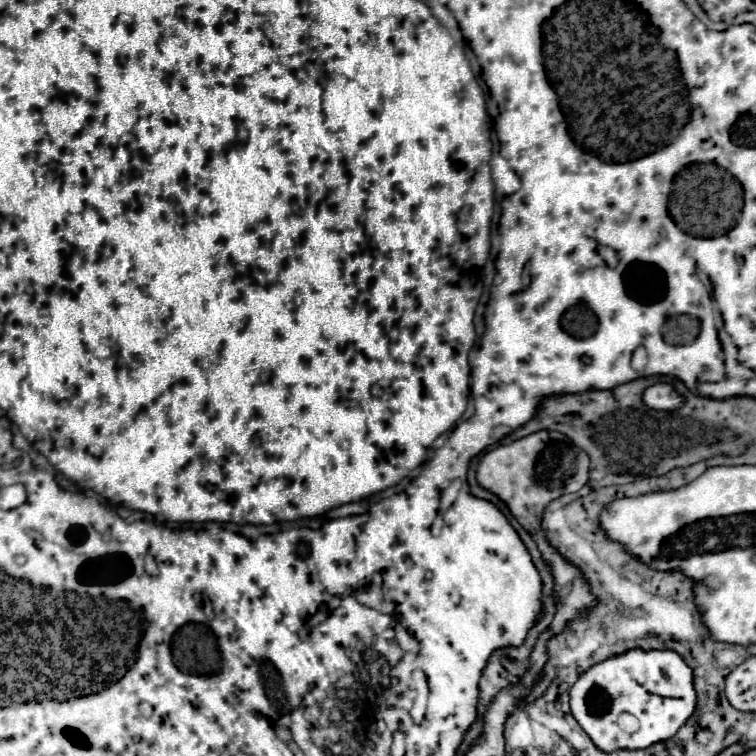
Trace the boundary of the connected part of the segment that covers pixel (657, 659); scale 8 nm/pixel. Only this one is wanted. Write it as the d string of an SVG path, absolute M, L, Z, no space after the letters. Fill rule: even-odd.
M630 648L622 654L610 656L604 662L590 666L582 672L576 684L570 688L570 710L582 730L592 738L592 742L604 752L614 752L620 748L648 748L656 742L672 738L680 726L692 716L696 710L696 688L692 668L684 662L684 658L674 650L642 650ZM650 690L674 690L674 698L658 696Z

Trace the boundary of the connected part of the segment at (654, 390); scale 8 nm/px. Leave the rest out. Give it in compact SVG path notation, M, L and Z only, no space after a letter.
M656 382L654 386L644 390L642 402L644 402L644 406L648 406L652 410L672 412L672 410L678 410L684 404L684 398L676 392L676 388L672 384Z

